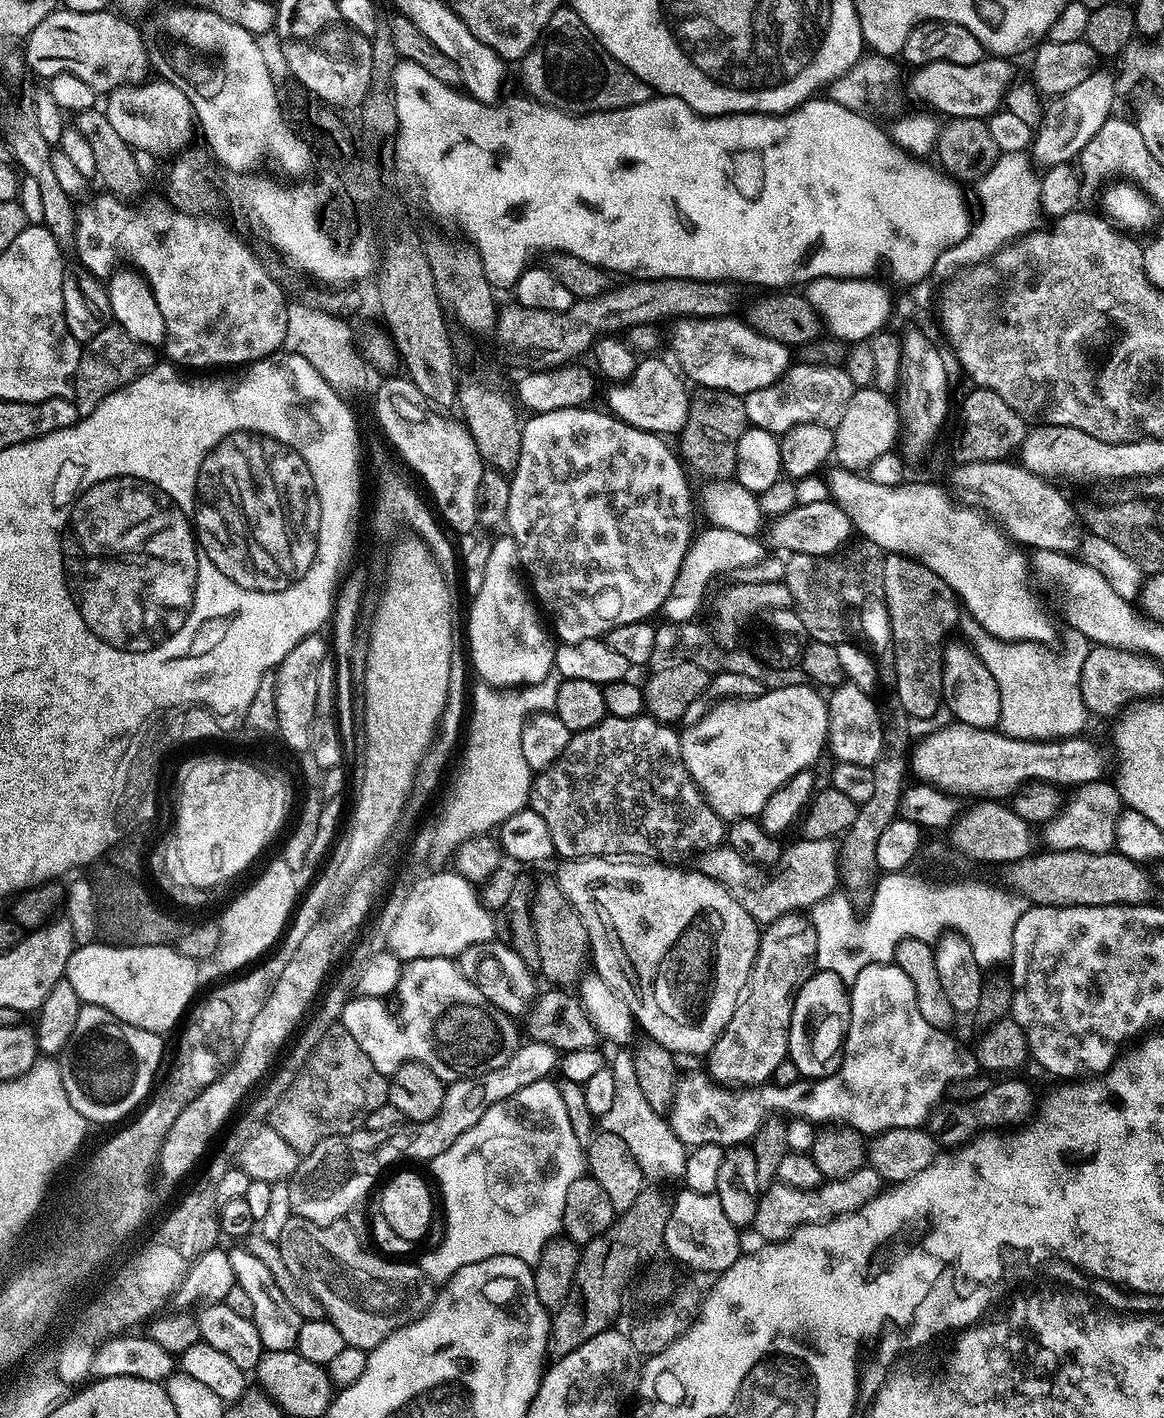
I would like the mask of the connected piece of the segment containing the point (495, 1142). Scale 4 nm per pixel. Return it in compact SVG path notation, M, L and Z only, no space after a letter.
M551 1079L539 1080L530 1082L530 1086L522 1086L522 1090L518 1090L518 1094L510 1094L510 1098L490 1106L490 1110L486 1110L486 1114L482 1114L482 1118L478 1118L478 1122L474 1122L474 1126L470 1126L470 1130L466 1130L466 1134L459 1136L449 1148L442 1150L442 1154L438 1154L430 1161L430 1168L432 1168L433 1174L440 1179L440 1192L444 1195L444 1241L437 1248L430 1249L424 1257L419 1257L418 1263L420 1269L426 1274L426 1278L432 1281L433 1285L440 1286L455 1272L462 1270L462 1266L470 1266L474 1262L482 1262L495 1256L513 1256L535 1266L540 1260L546 1242L561 1235L566 1210L566 1190L570 1190L570 1186L579 1176L585 1175L586 1148L574 1136L566 1105L557 1085Z

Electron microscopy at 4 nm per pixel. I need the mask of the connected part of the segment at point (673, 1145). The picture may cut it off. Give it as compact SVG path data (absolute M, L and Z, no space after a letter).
M631 1051L617 1052L620 1053L610 1060L610 1067L614 1074L614 1102L610 1105L610 1110L606 1110L606 1114L599 1117L599 1127L610 1134L618 1134L618 1138L626 1142L630 1154L634 1154L638 1166L646 1174L665 1172L668 1176L683 1177L689 1149L676 1137L667 1119L656 1112L654 1106L650 1106L650 1102L646 1102L642 1089L638 1087L638 1077L634 1075Z

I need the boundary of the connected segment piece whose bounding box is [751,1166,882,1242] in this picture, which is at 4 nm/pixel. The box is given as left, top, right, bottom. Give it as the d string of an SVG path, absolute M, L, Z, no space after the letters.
M867 1166L854 1170L854 1174L846 1174L846 1178L841 1180L824 1180L816 1188L795 1188L789 1184L773 1182L759 1193L757 1214L751 1222L751 1227L756 1228L761 1241L785 1240L801 1224L818 1224L858 1210L881 1190L880 1176L873 1168Z

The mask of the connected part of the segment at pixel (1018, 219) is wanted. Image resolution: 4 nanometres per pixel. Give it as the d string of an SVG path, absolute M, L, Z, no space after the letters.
M1029 151L1001 153L994 166L977 181L982 214L971 225L968 236L954 249L954 255L961 260L959 263L967 266L979 262L1007 242L1033 231L1039 225L1038 216L1042 210L1041 184L1041 175Z

